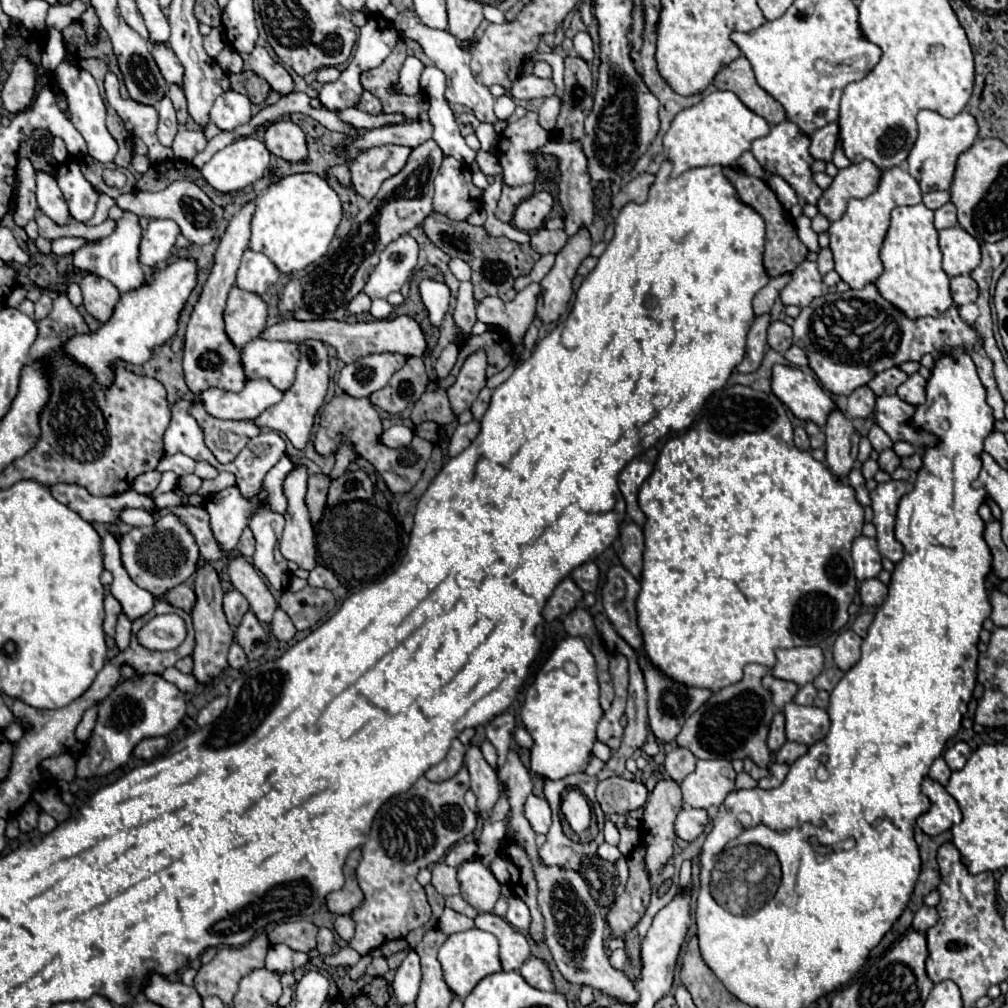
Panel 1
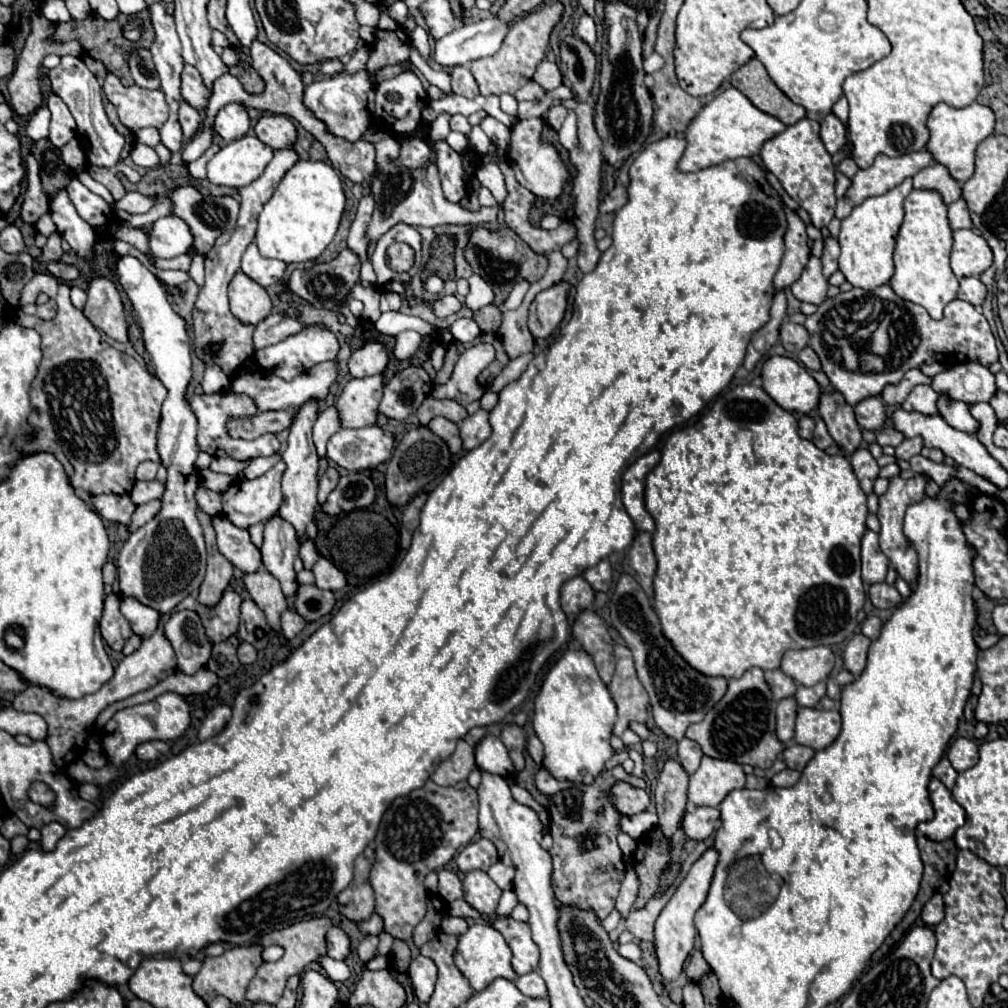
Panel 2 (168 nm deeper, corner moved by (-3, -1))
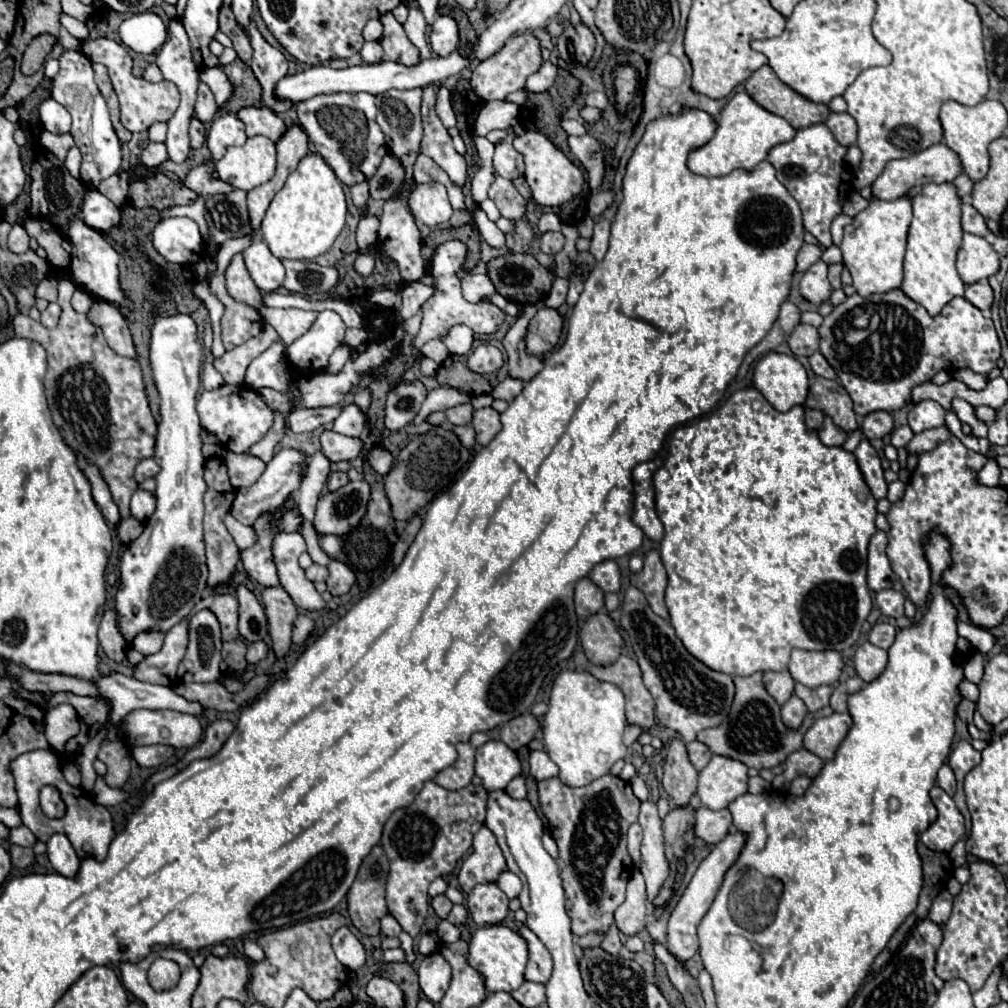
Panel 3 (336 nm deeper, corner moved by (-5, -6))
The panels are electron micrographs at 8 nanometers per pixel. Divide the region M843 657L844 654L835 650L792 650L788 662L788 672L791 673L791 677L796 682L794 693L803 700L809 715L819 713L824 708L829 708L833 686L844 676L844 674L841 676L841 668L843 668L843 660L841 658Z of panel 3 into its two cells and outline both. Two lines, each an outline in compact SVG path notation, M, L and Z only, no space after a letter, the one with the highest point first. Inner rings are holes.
M794 649L788 662L788 672L796 683L809 688L836 685L841 676L844 654L835 650L808 651Z
M796 683L794 693L803 700L809 715L811 715L812 713L819 713L824 708L829 708L833 689L832 685L809 688L808 686L803 686L803 684Z

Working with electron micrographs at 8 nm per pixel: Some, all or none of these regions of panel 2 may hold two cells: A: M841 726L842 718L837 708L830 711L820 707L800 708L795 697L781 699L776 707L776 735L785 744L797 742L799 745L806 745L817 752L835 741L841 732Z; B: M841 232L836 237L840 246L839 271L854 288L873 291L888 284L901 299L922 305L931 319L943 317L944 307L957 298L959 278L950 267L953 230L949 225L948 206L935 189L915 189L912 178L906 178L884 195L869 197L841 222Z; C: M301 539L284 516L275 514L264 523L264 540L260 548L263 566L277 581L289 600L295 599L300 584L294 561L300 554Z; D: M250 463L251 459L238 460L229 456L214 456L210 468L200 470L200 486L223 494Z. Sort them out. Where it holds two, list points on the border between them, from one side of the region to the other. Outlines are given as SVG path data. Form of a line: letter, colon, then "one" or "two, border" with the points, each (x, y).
A: two, border (799, 707), (794, 726), (794, 741)
B: two, border (914, 188), (903, 202), (904, 214), (893, 251), (894, 271), (888, 284)
C: one
D: two, border (209, 468), (215, 472), (223, 472), (235, 477)

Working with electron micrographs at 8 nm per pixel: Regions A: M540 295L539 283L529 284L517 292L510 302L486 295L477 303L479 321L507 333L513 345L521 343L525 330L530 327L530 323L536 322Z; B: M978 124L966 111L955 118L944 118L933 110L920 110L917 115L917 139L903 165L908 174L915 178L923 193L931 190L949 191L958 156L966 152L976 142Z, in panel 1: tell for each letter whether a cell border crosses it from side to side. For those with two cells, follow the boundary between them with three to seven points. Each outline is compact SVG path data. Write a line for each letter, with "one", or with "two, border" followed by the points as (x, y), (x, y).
A: one
B: one

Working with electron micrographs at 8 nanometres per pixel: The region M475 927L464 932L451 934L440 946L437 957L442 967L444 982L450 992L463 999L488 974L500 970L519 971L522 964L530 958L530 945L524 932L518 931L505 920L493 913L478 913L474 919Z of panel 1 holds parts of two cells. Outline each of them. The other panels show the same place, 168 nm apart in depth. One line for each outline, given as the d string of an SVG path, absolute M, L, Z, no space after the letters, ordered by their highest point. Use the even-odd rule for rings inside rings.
M478 913L474 919L475 928L491 932L499 942L499 958L505 972L519 971L530 958L530 945L524 932L518 931L505 920L493 913Z
M475 927L448 936L440 946L437 957L442 967L444 982L450 992L460 999L468 996L482 978L502 970L498 939L491 932L484 932Z

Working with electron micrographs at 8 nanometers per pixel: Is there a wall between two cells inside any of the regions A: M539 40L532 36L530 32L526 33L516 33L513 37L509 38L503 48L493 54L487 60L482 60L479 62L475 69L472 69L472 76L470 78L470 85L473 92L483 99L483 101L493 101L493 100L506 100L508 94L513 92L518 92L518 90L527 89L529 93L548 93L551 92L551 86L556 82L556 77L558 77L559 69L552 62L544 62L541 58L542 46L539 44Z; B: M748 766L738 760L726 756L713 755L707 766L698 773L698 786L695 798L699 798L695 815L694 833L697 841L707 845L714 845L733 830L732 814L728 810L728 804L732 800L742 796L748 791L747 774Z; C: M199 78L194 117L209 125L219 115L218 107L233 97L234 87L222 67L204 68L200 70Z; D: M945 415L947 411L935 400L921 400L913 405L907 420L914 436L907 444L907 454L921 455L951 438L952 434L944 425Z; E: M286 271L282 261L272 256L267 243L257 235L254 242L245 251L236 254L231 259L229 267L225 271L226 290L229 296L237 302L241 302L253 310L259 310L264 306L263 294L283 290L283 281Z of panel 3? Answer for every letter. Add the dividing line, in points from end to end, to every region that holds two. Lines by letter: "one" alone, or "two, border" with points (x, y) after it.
A: two, border (543, 61), (538, 69), (526, 80), (525, 88)
B: two, border (699, 805), (705, 805), (713, 810), (727, 809)
C: two, border (200, 81), (209, 88), (213, 98), (220, 104)
D: two, border (944, 425), (938, 425), (928, 430), (924, 429), (914, 433)
E: two, border (242, 253), (244, 265), (250, 278), (263, 293)

